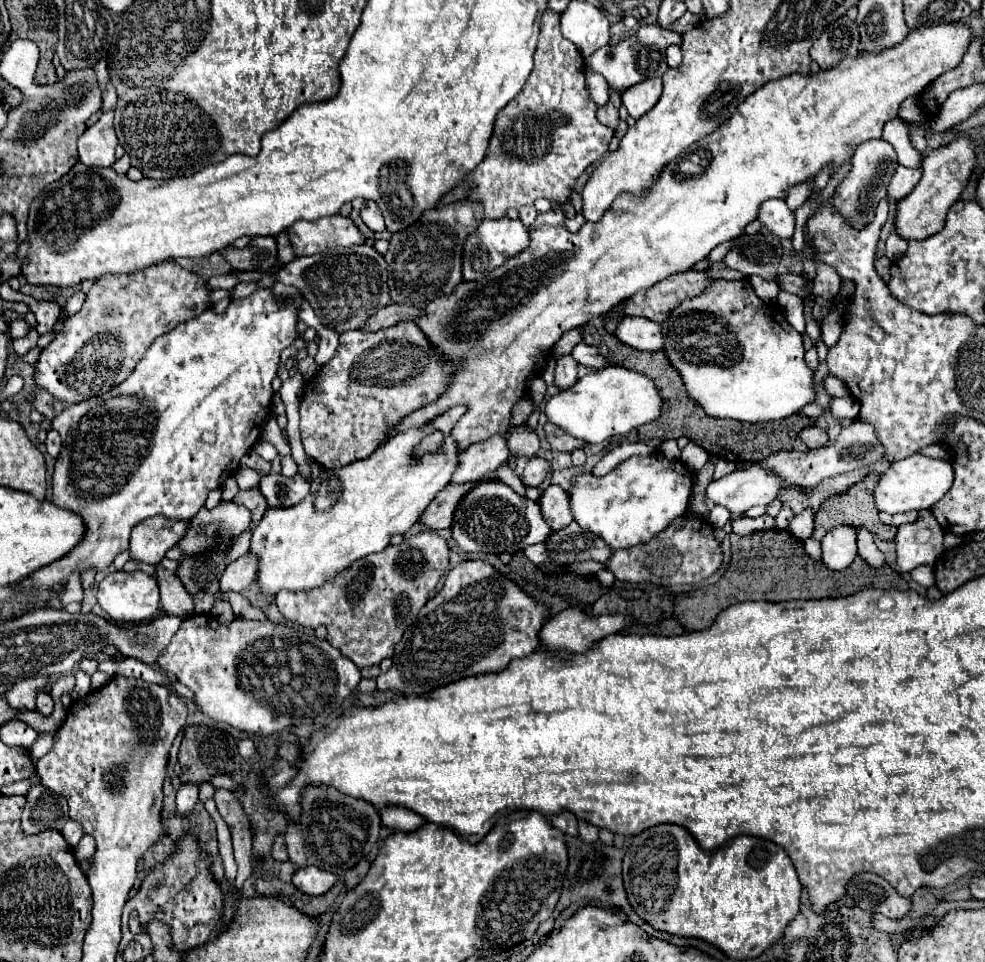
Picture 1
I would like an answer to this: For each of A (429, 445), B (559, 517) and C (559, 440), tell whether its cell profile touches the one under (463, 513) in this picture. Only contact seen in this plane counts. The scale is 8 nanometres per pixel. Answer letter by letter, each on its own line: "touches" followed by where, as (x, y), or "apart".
A: apart
B: touches (543, 516)
C: apart

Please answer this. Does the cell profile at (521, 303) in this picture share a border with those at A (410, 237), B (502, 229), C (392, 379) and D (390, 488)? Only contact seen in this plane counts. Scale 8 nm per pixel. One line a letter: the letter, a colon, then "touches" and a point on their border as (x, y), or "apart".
A: touches (441, 295)
B: touches (504, 262)
C: touches (446, 384)
D: touches (435, 419)

